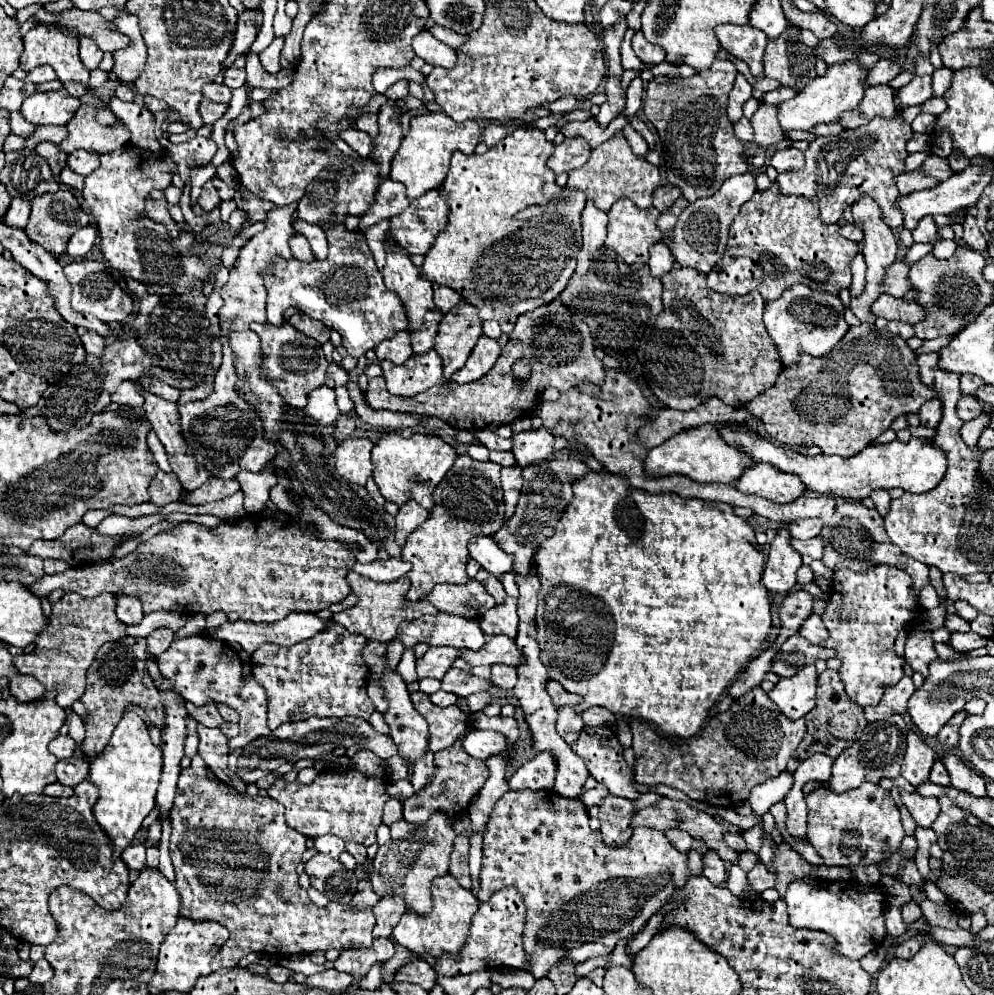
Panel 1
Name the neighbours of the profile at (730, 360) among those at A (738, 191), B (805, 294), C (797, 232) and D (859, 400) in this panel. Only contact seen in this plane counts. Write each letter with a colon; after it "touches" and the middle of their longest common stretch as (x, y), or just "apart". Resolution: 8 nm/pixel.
A: touches (694, 268)
B: touches (770, 337)
C: touches (712, 289)
D: touches (776, 379)

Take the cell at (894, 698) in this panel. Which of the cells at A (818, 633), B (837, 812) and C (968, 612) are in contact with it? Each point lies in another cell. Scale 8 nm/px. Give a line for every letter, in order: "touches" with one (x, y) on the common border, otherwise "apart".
A: apart
B: apart
C: apart

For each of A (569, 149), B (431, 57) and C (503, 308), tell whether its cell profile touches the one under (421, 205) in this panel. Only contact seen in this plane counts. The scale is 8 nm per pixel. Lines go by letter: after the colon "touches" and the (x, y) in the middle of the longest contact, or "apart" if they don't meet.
A: apart
B: apart
C: touches (446, 220)

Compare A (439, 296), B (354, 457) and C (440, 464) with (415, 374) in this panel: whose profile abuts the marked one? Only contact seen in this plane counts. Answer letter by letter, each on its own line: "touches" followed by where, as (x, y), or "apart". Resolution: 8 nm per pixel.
A: apart
B: apart
C: apart

